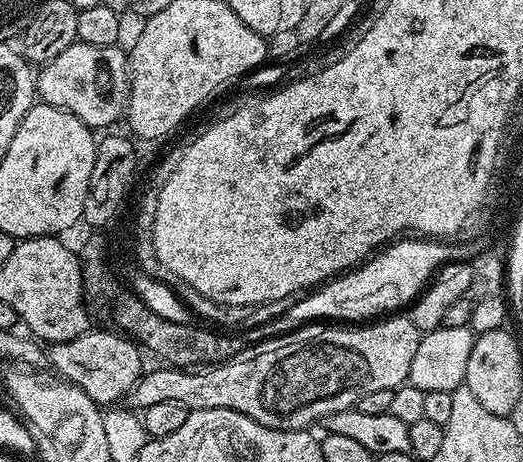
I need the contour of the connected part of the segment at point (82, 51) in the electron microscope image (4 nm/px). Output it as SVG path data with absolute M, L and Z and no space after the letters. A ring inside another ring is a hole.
M79 42L68 45L64 53L41 64L36 75L37 98L53 107L63 107L91 129L113 128L110 126L125 116L126 103L130 100L128 55L120 48L118 45L97 47Z

